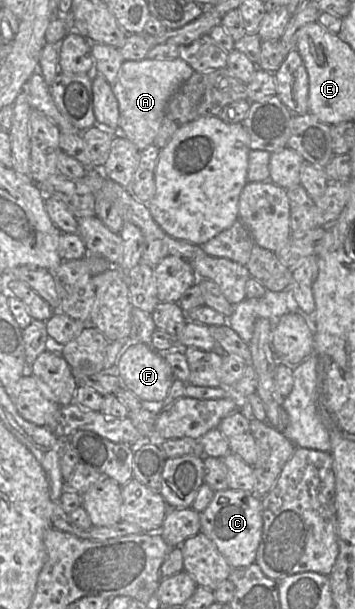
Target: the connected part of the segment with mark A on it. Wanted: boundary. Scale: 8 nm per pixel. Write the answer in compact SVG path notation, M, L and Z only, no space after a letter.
M147 57L140 61L124 61L118 79L112 86L119 105L119 133L129 139L141 152L153 146L170 98L194 73L192 67L180 58Z

